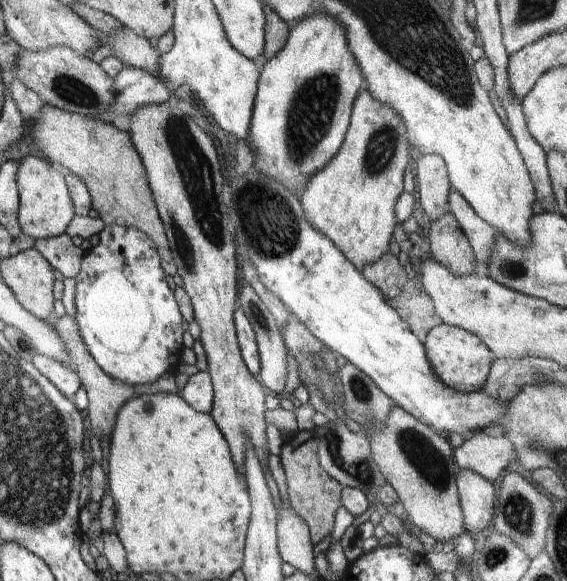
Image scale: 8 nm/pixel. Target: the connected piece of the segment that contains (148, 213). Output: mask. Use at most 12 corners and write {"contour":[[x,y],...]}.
{"contour":[[44,104],[30,137],[107,226],[173,260],[129,132]]}

